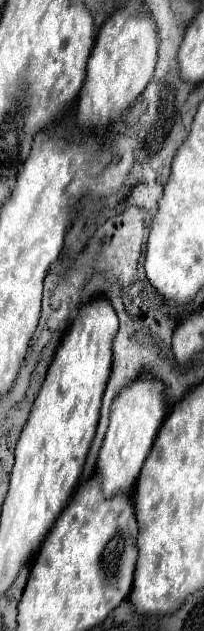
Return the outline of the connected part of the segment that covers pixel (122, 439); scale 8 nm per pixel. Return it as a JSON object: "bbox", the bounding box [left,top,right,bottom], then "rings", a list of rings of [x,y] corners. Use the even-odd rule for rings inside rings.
{"bbox":[98,379,166,497],"rings":[[[136,379],[128,387],[120,391],[116,401],[112,403],[110,411],[110,425],[98,455],[98,471],[102,477],[102,491],[104,495],[112,497],[118,493],[130,493],[136,477],[148,457],[148,451],[158,435],[158,429],[166,417],[166,403],[164,403],[164,385],[152,379]]]}

